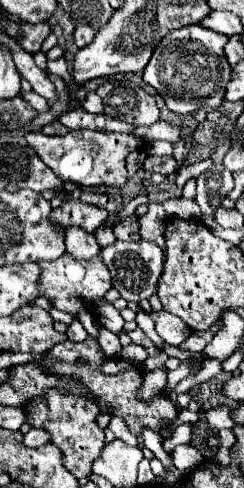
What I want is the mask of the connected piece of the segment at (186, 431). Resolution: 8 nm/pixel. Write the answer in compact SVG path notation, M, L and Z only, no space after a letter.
M180 424L180 426L176 426L176 430L174 430L172 442L168 442L168 446L164 446L164 450L166 450L166 452L172 452L176 444L190 442L190 438L192 438L192 426L190 426L190 424Z

